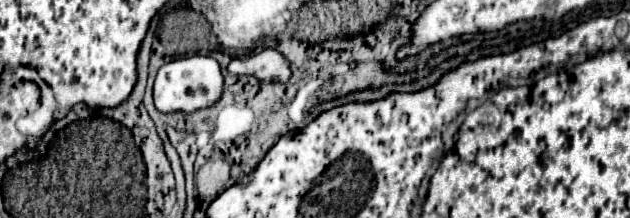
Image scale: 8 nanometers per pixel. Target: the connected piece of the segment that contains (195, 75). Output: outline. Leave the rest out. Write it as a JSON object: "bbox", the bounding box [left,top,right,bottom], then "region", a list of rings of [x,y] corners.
{"bbox":[153,56,223,112],"region":[[[189,56],[161,66],[153,88],[155,106],[159,112],[195,112],[217,104],[221,96],[223,96],[223,72],[219,62],[209,56]]]}

